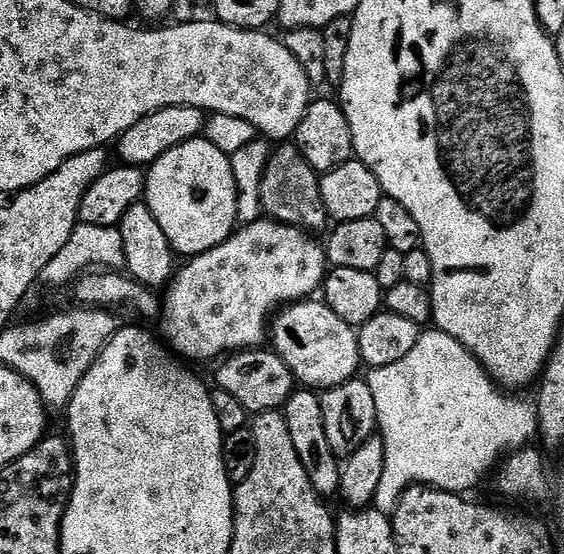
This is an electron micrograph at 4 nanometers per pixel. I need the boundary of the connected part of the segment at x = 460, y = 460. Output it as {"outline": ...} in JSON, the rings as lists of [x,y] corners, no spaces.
{"outline":[[[422,331],[419,342],[415,342],[413,349],[399,358],[399,362],[372,369],[368,374],[371,398],[375,398],[377,427],[385,447],[383,479],[379,482],[379,490],[375,490],[372,507],[383,513],[391,514],[399,498],[413,484],[469,494],[489,471],[492,473],[498,467],[502,457],[524,449],[532,441],[529,439],[538,435],[536,403],[532,399],[512,400],[509,397],[512,395],[494,384],[485,367],[446,332]]]}

